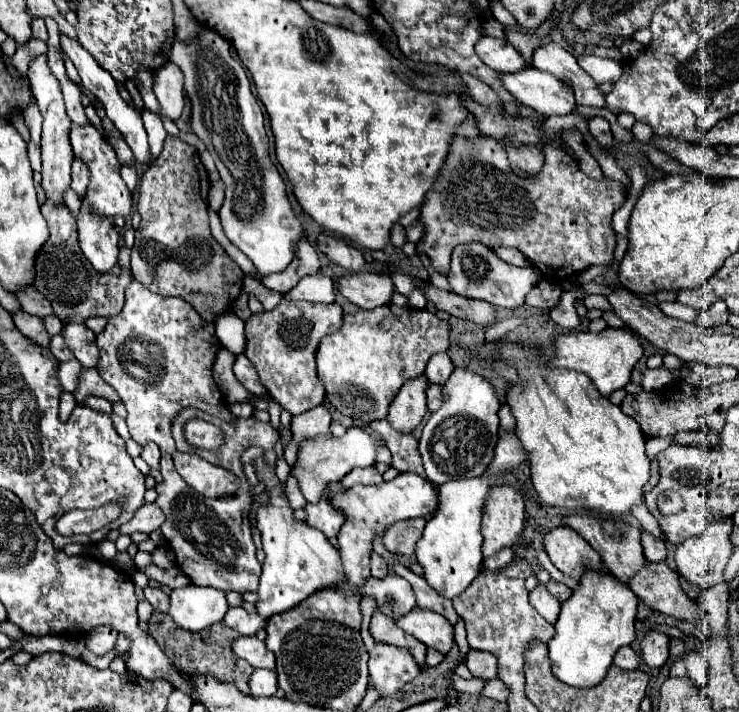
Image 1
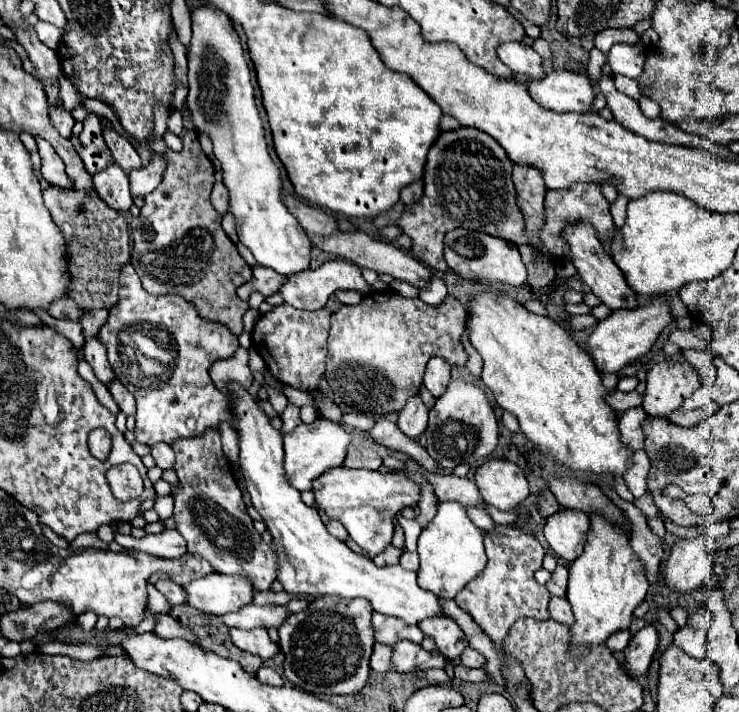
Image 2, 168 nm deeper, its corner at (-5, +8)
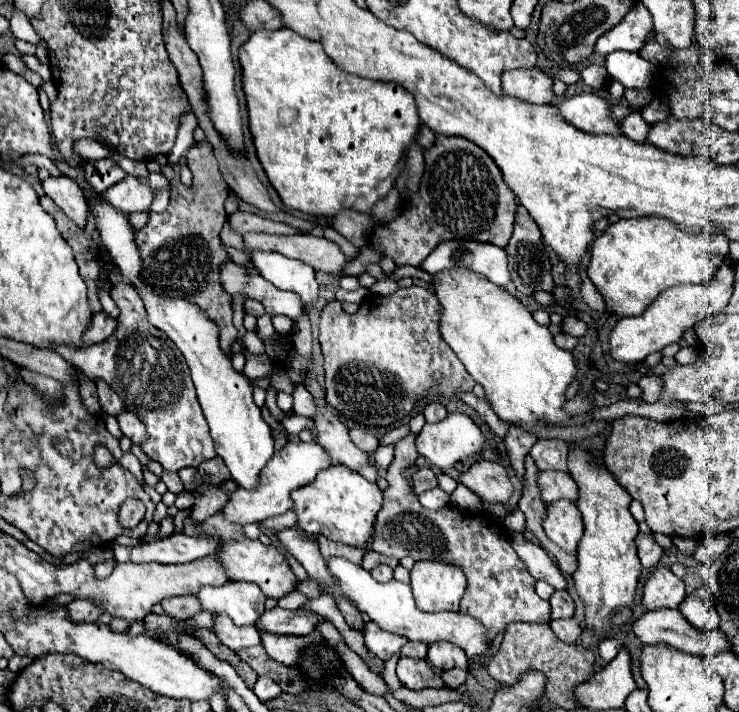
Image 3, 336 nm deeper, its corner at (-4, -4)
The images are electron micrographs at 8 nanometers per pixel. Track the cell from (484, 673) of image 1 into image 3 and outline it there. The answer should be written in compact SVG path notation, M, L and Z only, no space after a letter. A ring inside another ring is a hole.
M453 668L453 670L445 670L441 674L441 680L447 688L459 688L465 680L467 680L467 670L461 670L461 668Z

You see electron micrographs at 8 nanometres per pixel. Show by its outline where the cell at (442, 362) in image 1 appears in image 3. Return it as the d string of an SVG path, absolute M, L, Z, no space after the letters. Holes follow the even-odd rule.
M429 402L423 410L423 416L425 416L425 422L433 424L433 422L441 422L445 416L447 416L447 410L443 404L439 402Z

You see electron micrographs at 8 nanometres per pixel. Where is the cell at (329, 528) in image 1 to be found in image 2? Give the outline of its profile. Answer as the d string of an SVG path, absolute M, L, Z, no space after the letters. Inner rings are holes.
M320 512L320 518L324 520L324 524L326 524L326 528L330 530L330 534L332 534L332 536L336 536L338 540L346 540L346 538L348 538L346 528L344 528L344 526L342 526L338 520L330 518L326 512Z

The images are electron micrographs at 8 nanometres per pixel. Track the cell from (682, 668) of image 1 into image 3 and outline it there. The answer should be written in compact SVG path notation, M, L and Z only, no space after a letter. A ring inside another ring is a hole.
M691 592L679 606L679 612L699 630L711 632L719 628L719 616L711 600L699 596L699 592Z

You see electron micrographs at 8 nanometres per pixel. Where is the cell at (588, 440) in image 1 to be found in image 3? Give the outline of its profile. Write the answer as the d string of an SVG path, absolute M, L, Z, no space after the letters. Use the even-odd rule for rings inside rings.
M451 268L449 272L437 272L433 276L433 288L441 304L439 332L443 340L451 346L475 382L485 388L489 404L501 420L511 424L533 424L539 418L547 418L549 424L555 426L571 418L561 406L565 404L565 390L577 372L575 360L567 350L555 346L551 332L545 326L539 326L533 320L531 312L511 292L497 288L497 284L485 280L485 276L477 276L477 272L469 272L469 268Z

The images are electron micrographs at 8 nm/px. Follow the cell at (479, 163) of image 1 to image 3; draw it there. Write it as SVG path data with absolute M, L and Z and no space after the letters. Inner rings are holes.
M437 136L435 144L423 152L425 156L425 172L419 182L419 192L413 200L407 202L407 206L401 210L401 214L383 224L375 226L373 234L369 236L369 242L383 254L393 258L397 266L409 264L419 266L439 242L443 240L475 240L475 242L491 242L501 248L507 246L511 234L513 234L513 222L515 222L515 194L513 190L503 182L503 176L497 168L497 164L491 160L485 150L481 150L477 144L461 138L461 136Z

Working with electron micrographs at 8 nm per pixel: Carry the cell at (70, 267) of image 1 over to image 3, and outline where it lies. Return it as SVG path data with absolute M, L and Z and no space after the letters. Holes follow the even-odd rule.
M49 196L41 198L41 206L45 208L47 214L51 214L55 218L57 230L67 240L67 244L73 248L73 254L75 254L75 260L77 260L77 266L79 266L79 274L85 280L85 284L89 286L91 310L95 314L101 312L101 302L97 298L97 276L111 274L115 270L115 266L109 262L109 256L103 248L99 232L95 230L93 216L87 218L87 226L81 230L81 228L75 226L73 220L69 220L63 214L61 208L57 208L57 204Z

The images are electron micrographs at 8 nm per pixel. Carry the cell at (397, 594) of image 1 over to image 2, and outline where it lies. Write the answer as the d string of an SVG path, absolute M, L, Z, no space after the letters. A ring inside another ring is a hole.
M230 384L228 386L232 392L232 410L238 412L238 424L234 426L240 434L240 466L242 466L242 474L246 480L246 488L250 492L252 498L252 506L258 510L258 514L264 518L268 532L272 534L272 544L276 546L276 560L278 560L278 582L282 584L284 592L292 594L292 596L322 596L322 594L334 594L334 596L342 596L342 598L366 598L370 600L372 608L376 612L382 612L386 616L396 616L406 620L406 624L418 624L418 620L424 620L428 616L436 616L442 614L440 604L438 604L438 596L434 596L432 592L426 592L418 586L416 580L416 572L404 570L402 566L382 566L378 568L370 558L352 552L342 540L334 538L326 526L322 524L318 510L310 508L302 502L300 492L286 480L284 476L284 450L282 450L282 436L278 430L272 428L268 416L262 412L262 408L258 406L256 400L250 398L250 394L236 386Z

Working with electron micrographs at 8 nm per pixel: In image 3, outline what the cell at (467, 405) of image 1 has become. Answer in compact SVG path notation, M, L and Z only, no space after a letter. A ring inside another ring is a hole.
M455 412L455 414L449 414L445 420L437 422L437 424L425 424L423 430L415 438L415 446L417 446L419 456L427 458L437 468L447 470L459 460L475 458L475 454L479 454L481 448L483 448L483 434L467 414Z

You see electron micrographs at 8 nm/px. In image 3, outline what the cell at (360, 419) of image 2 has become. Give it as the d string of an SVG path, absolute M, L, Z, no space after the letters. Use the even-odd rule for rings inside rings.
M293 414L293 416L285 418L282 421L282 425L291 435L298 435L302 430L307 428L311 430L313 438L317 438L317 431L315 430L315 425L311 418Z

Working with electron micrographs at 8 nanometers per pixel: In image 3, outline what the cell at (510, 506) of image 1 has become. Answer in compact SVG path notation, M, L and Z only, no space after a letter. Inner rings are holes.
M489 460L473 462L473 466L459 476L459 482L479 494L483 502L491 504L505 504L513 492L507 470L501 464Z

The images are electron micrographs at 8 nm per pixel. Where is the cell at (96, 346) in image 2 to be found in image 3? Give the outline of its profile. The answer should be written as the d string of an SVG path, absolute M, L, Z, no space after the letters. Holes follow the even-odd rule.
M101 380L97 382L97 392L99 392L99 402L101 402L103 414L107 414L107 416L119 416L125 410L123 400L105 382L101 382Z

